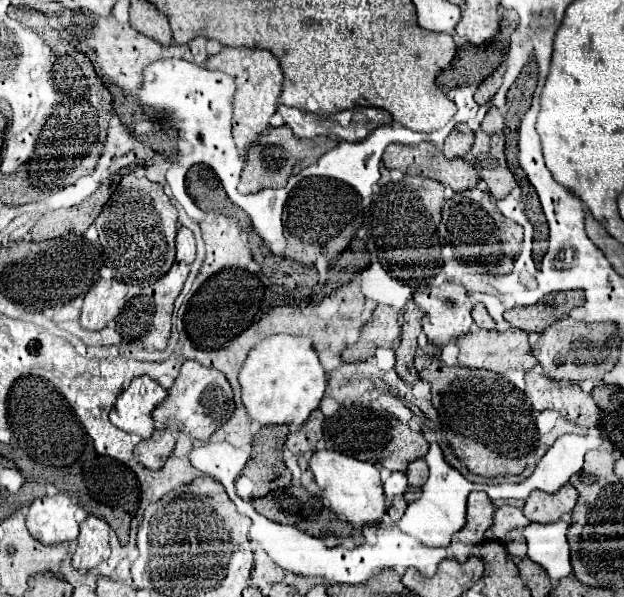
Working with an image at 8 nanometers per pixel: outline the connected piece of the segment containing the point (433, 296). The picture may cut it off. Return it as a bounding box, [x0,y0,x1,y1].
[412,282,472,346]

